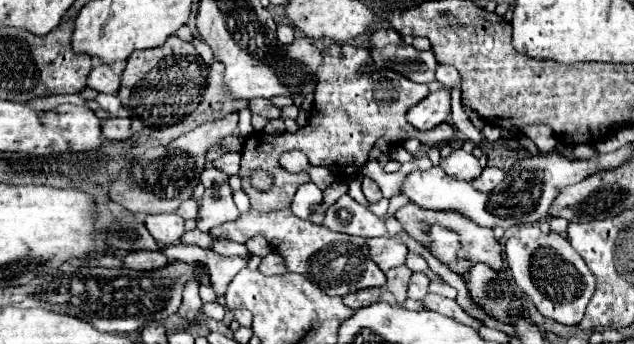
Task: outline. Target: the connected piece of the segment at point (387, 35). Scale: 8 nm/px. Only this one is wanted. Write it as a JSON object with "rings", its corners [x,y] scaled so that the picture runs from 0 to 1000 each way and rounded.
{"rings":[[[621,84],[590,90],[584,148],[590,195],[621,195],[621,206],[656,241],[685,235],[688,201],[685,154],[678,142],[675,148],[653,142],[650,131],[637,125],[637,113]]]}

